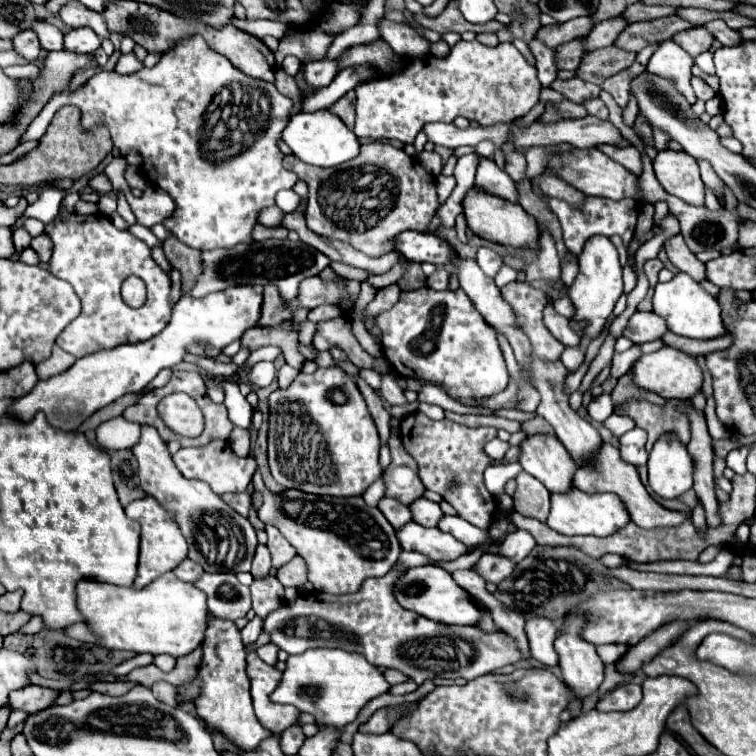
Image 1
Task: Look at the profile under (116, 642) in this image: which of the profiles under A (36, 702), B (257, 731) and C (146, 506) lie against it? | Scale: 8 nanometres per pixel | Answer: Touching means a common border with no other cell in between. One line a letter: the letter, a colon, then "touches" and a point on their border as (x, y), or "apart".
A: apart
B: touches (204, 633)
C: touches (151, 581)

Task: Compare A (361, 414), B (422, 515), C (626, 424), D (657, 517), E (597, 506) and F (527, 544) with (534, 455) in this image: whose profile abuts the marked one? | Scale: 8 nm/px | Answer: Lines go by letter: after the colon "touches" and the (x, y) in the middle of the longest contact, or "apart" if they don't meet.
A: apart
B: apart
C: apart
D: touches (573, 477)
E: touches (562, 493)
F: apart

